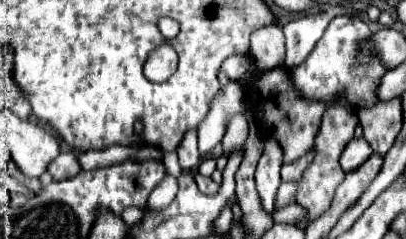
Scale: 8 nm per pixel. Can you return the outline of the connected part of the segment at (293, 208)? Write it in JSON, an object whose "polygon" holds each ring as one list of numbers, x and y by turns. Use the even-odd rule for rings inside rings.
{"polygon":[[291,203,285,209,273,211,275,223,297,223,297,221,303,221,303,217,305,217,305,209,301,209,301,205,297,205,297,203]]}

